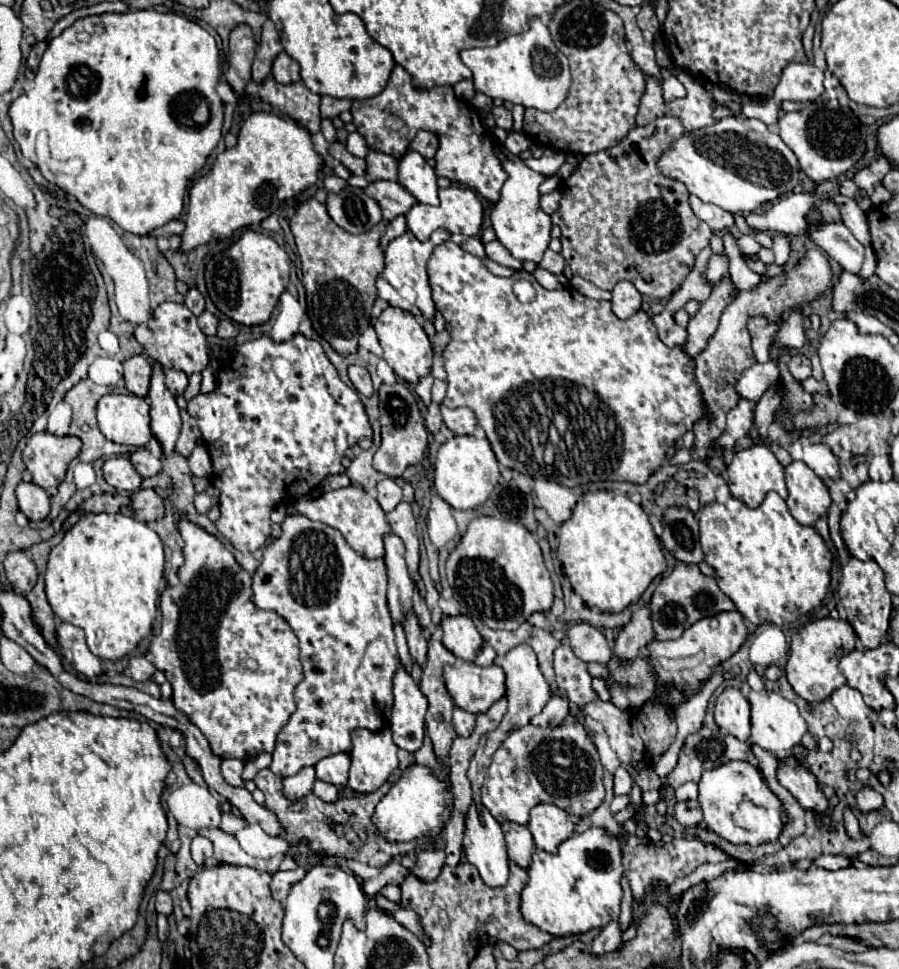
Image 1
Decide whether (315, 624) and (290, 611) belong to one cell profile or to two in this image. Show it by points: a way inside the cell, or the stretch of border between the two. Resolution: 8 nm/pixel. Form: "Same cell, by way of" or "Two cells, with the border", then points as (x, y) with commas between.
Same cell, by way of (300, 622)

